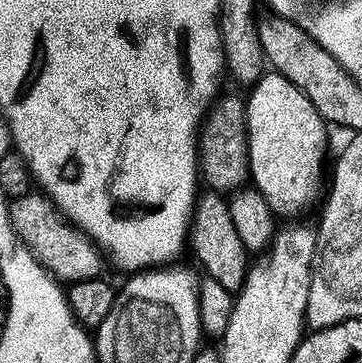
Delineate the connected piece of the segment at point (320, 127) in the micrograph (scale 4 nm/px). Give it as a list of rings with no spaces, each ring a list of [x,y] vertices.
[[[275,71],[265,72],[264,76],[251,86],[250,92],[247,94],[246,104],[248,107],[248,171],[250,174],[251,184],[261,193],[266,199],[266,203],[270,203],[272,212],[284,219],[296,219],[299,213],[304,213],[312,204],[321,198],[322,189],[320,193],[320,184],[325,184],[326,181],[326,165],[324,169],[324,152],[328,149],[328,130],[329,126],[326,124],[322,115],[315,109],[313,103],[306,97],[306,95],[298,89],[290,80],[283,77],[282,74]]]

